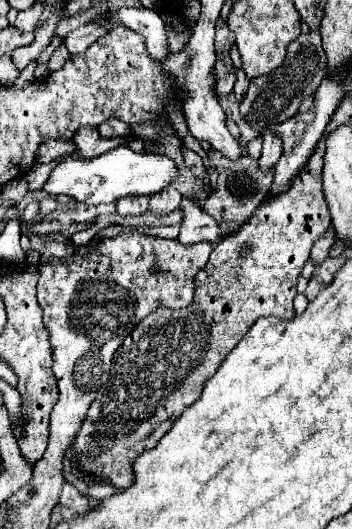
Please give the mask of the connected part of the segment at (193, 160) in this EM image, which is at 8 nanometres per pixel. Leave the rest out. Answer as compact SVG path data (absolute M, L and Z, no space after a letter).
M186 146L183 147L182 154L186 167L191 170L194 176L201 180L204 180L205 184L209 183L209 181L206 181L208 174L206 173L202 157L200 157L194 151L188 149Z

